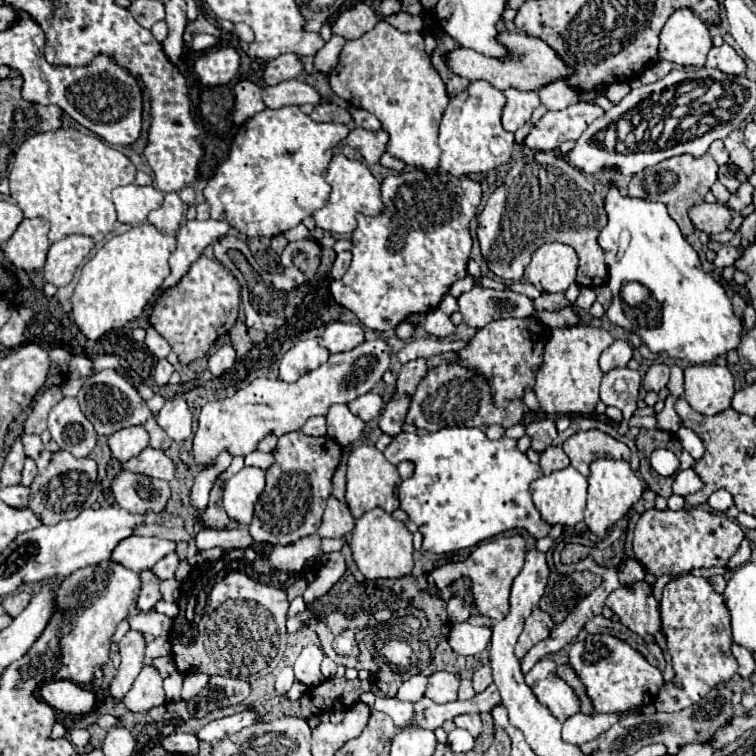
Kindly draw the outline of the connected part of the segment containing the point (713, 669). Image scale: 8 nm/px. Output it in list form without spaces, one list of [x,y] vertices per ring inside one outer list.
[[[691,573],[679,575],[673,581],[669,581],[663,589],[663,597],[659,601],[661,605],[661,631],[665,633],[667,639],[667,653],[671,657],[671,665],[675,669],[675,677],[671,683],[665,683],[659,689],[657,695],[657,711],[681,711],[699,699],[703,699],[713,687],[727,683],[735,673],[737,673],[737,659],[731,653],[731,617],[727,615],[727,605],[721,593],[717,593],[711,585],[709,579],[705,577],[695,577]]]

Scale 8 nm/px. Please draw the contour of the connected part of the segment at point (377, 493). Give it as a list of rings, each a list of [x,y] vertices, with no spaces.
[[[359,445],[353,447],[349,457],[347,457],[347,495],[345,501],[351,509],[351,515],[355,519],[363,517],[367,511],[381,507],[387,513],[393,513],[399,507],[399,497],[397,497],[397,487],[401,483],[399,471],[395,465],[391,465],[383,453],[377,447],[371,445]]]

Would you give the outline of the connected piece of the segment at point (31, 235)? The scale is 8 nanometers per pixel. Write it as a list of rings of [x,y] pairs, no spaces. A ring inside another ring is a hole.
[[[23,219],[11,239],[3,245],[5,261],[13,263],[17,269],[39,271],[45,265],[49,251],[47,239],[49,223],[43,219]]]

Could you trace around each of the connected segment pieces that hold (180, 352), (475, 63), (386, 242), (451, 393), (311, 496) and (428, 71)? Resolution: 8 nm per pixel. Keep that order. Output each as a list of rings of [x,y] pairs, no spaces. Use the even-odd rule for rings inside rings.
[[[201,255],[195,263],[191,263],[187,275],[175,287],[161,293],[149,323],[167,339],[181,363],[191,363],[199,357],[205,357],[217,337],[229,333],[233,327],[241,303],[239,289],[239,281],[219,261]]]
[[[501,31],[499,33],[499,43],[503,43],[507,47],[507,55],[503,59],[495,59],[495,57],[485,57],[473,49],[465,49],[465,47],[457,47],[453,51],[449,51],[445,55],[445,63],[447,67],[459,75],[465,77],[469,81],[489,81],[493,87],[497,87],[499,91],[505,91],[509,87],[513,89],[521,89],[521,91],[537,91],[539,87],[547,85],[549,81],[559,81],[563,77],[569,77],[573,71],[559,59],[559,55],[541,39],[537,37],[529,37],[525,33],[509,33],[509,31]]]
[[[411,169],[385,177],[381,183],[381,195],[385,211],[379,217],[357,217],[359,227],[351,235],[351,267],[341,279],[343,285],[331,285],[335,301],[341,307],[353,311],[357,319],[373,331],[389,331],[409,315],[433,311],[449,287],[467,275],[465,267],[471,251],[469,223],[475,217],[481,201],[481,185],[469,177]]]
[[[449,351],[437,357],[429,357],[429,375],[419,383],[415,395],[413,395],[413,405],[409,407],[405,423],[413,423],[419,429],[427,431],[437,431],[443,429],[445,425],[465,425],[465,427],[489,427],[489,425],[503,425],[505,429],[511,425],[517,425],[523,417],[523,401],[515,399],[511,401],[505,409],[497,409],[491,401],[489,385],[483,375],[463,369],[457,363],[457,353]]]
[[[291,431],[279,437],[273,457],[275,463],[265,471],[267,485],[261,499],[255,505],[255,517],[249,525],[249,533],[257,543],[289,545],[295,543],[295,539],[313,535],[321,525],[325,501],[333,491],[331,479],[341,463],[343,447],[339,447],[327,435],[311,437],[311,435],[303,435],[301,431]],[[299,515],[303,515],[303,521],[295,529],[291,527],[291,521],[299,519]]]
[[[385,19],[379,21],[367,35],[345,43],[339,55],[339,63],[329,73],[329,83],[335,95],[345,99],[349,105],[355,107],[359,105],[361,109],[373,113],[381,121],[383,131],[389,133],[389,143],[387,143],[389,155],[403,161],[405,165],[423,167],[425,171],[433,171],[439,167],[441,151],[437,145],[437,135],[439,135],[439,121],[449,103],[449,97],[445,91],[445,83],[437,75],[425,53],[421,33],[401,33],[395,27],[391,27]]]

